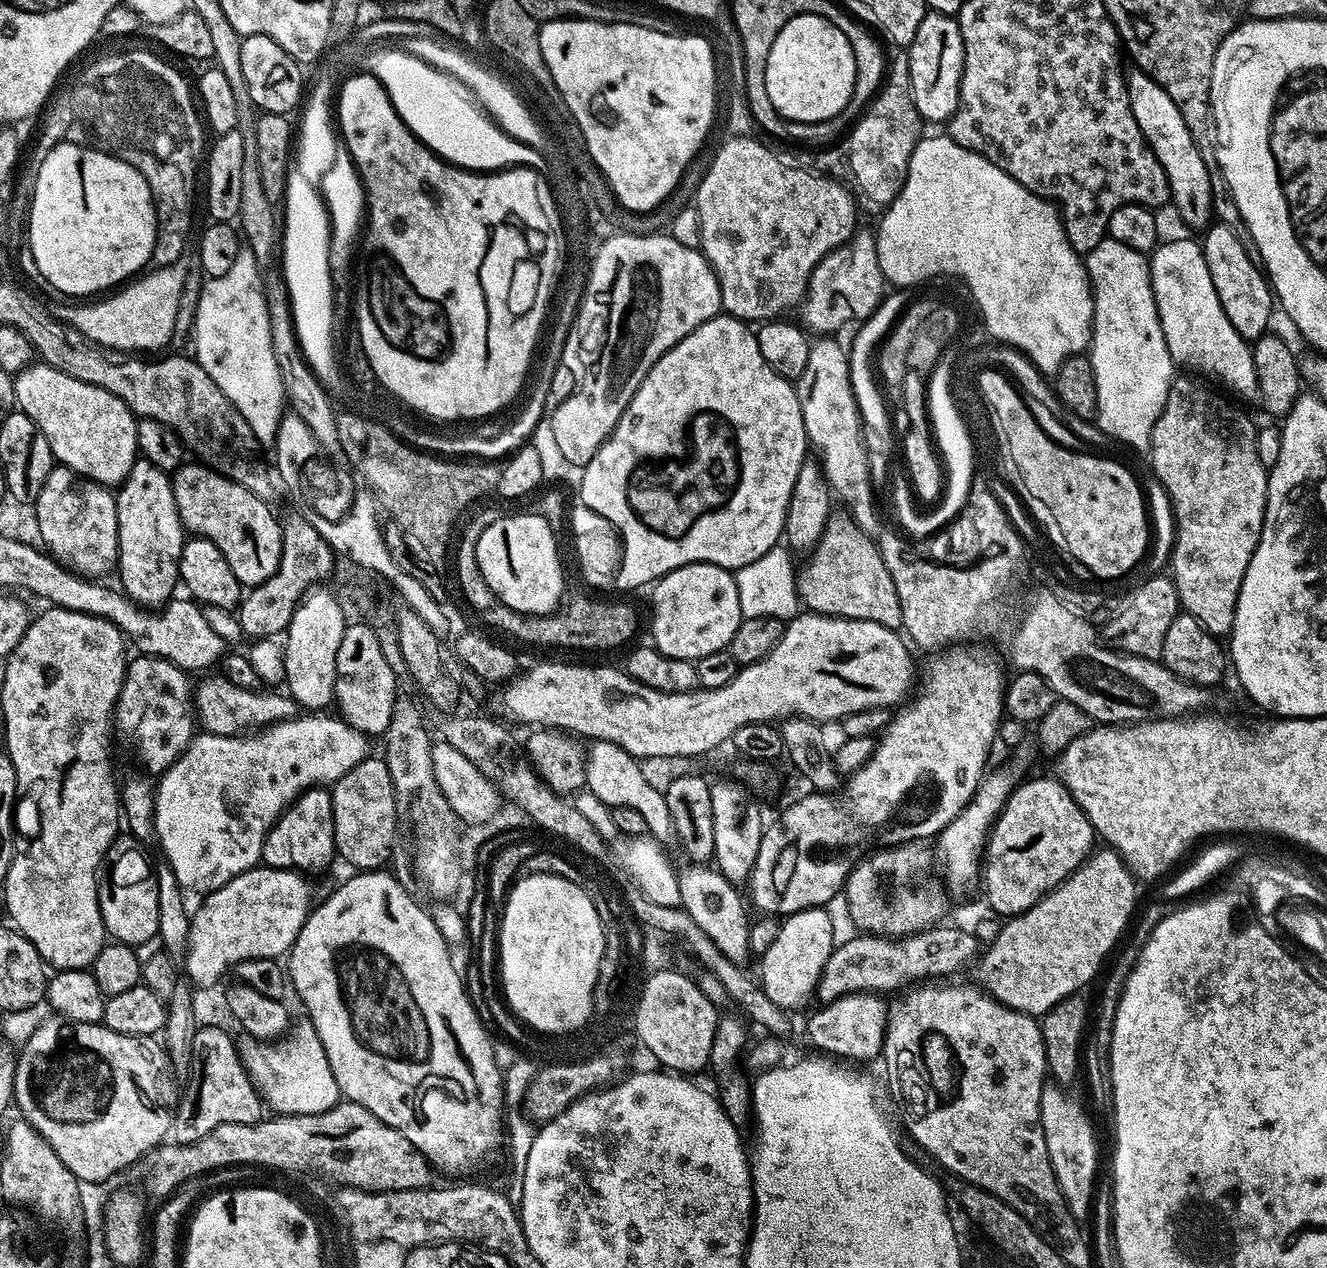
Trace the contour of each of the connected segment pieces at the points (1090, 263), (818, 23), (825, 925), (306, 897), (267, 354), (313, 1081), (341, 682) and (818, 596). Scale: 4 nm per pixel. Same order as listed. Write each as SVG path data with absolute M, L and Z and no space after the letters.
M1105 238L1098 242L1098 246L1094 246L1094 250L1086 253L1086 267L1088 270L1088 281L1092 283L1092 301L1094 302L1094 314L1092 315L1092 342L1090 345L1090 359L1092 369L1094 370L1094 382L1098 390L1098 402L1096 403L1096 415L1094 424L1101 433L1104 432L1108 436L1113 436L1116 440L1121 440L1124 444L1129 444L1132 448L1147 449L1152 442L1152 427L1154 422L1158 422L1158 418L1162 414L1162 410L1166 406L1166 398L1168 391L1174 379L1174 365L1172 355L1166 346L1166 338L1162 334L1162 326L1158 318L1158 310L1154 302L1154 290L1150 282L1150 270L1148 269L1149 257L1143 252L1134 250L1130 246L1122 246L1122 242L1111 238Z
M810 13L791 18L782 26L766 59L766 91L785 121L813 124L834 118L850 102L854 89L853 51L838 27Z
M807 908L783 917L778 938L774 938L770 950L759 957L759 987L764 989L770 1002L776 1003L782 1009L800 1008L816 995L820 975L834 947L832 920L826 913L824 908Z
M257 866L246 870L242 874L238 874L238 878L234 878L230 882L226 882L226 886L222 886L218 890L207 893L203 897L204 900L191 913L192 925L190 926L190 942L188 943L188 952L184 955L182 961L182 968L188 971L187 979L191 981L196 988L211 988L221 983L220 979L224 975L229 975L230 969L239 964L241 960L249 960L250 958L270 958L275 960L283 957L285 954L291 952L294 942L298 938L298 934L302 930L302 926L306 922L310 909L313 907L314 899L312 900L312 888L308 885L309 877L301 874L290 868L269 868L267 866Z
M242 246L225 274L205 281L195 312L192 347L196 350L194 358L246 419L261 447L270 448L276 442L286 397L281 372L274 358L265 279L261 272L262 266L254 252Z
M301 1018L297 1024L295 1021L286 1035L275 1042L256 1040L250 1035L243 1039L238 1044L240 1060L261 1101L267 1107L269 1104L273 1113L281 1116L322 1114L340 1103L340 1087L334 1082L334 1070L330 1070L326 1050L322 1050L322 1038L318 1038L318 1030L314 1030L311 1020Z
M349 623L338 645L336 659L336 694L335 707L339 715L354 730L364 733L369 738L383 737L390 726L391 714L398 699L396 693L398 674L389 667L385 655L378 646L378 638L368 624Z
M833 514L828 518L822 538L811 552L808 560L798 568L796 592L800 596L801 605L809 612L820 612L823 616L841 616L851 620L878 622L882 626L896 630L902 625L902 606L898 602L898 590L894 590L894 578L890 578L890 570L886 570L886 562L882 562L882 554L877 541L862 531L848 514Z

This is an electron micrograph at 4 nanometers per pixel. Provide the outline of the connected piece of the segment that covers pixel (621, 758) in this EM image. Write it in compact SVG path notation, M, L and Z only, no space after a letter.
M597 740L591 743L585 760L587 762L587 791L592 792L611 808L628 807L637 810L646 821L647 833L665 847L675 847L679 840L670 817L670 808L666 805L664 792L657 789L644 774L637 757L622 750L616 743L608 740Z

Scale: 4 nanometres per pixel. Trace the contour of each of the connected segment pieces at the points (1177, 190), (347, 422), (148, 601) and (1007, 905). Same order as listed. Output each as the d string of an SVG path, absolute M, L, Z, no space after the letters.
M1133 67L1131 71L1124 78L1130 114L1134 114L1134 122L1138 122L1138 130L1142 130L1142 138L1150 146L1154 158L1158 158L1162 170L1166 170L1171 207L1176 207L1177 214L1190 227L1207 229L1214 220L1210 190L1213 173L1206 162L1202 162L1200 148L1190 134L1190 126L1186 126L1182 119L1182 110L1174 106L1174 98L1170 98L1170 94L1166 94L1166 90L1162 90L1162 86L1158 86L1158 82L1141 68Z
M340 410L336 412L336 422L337 422L337 430L338 430L338 441L341 443L341 453L343 458L349 460L352 463L350 466L351 471L355 473L357 477L361 480L364 479L363 487L371 491L377 505L381 509L384 508L389 512L391 519L397 524L397 526L402 529L404 532L404 537L406 538L406 546L410 546L410 550L412 551L412 555L417 556L420 560L429 560L431 564L440 566L443 565L442 562L444 559L449 559L450 556L450 548L448 552L448 543L453 543L454 540L454 532L452 536L452 527L456 524L456 519L459 518L460 515L463 514L464 511L467 510L468 507L471 506L475 500L480 500L483 498L487 492L490 494L496 492L496 487L498 486L498 478L500 477L501 465L496 462L474 462L476 464L459 464L459 459L456 458L441 458L439 455L429 454L425 451L420 451L416 447L412 447L411 444L406 444L399 437L395 436L391 432L390 429L385 428L383 424L380 424L376 420L368 420L366 416L359 416L356 412L350 412L347 410Z
M140 458L115 493L118 516L119 587L139 607L159 610L180 584L180 559L186 529L172 493L172 477Z
M1025 779L992 825L983 852L982 891L997 917L1011 918L1033 908L1093 851L1092 824L1059 779L1051 779Z

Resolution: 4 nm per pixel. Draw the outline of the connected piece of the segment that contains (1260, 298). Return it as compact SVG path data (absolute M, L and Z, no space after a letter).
M1219 222L1213 223L1203 236L1202 247L1206 258L1206 270L1210 270L1214 290L1218 290L1218 302L1222 302L1222 310L1226 310L1226 318L1230 318L1230 326L1238 330L1243 340L1249 342L1259 340L1269 331L1268 323L1272 320L1272 304L1274 308L1274 293L1267 275L1254 259L1249 245L1240 240L1238 234L1230 230L1230 226Z

